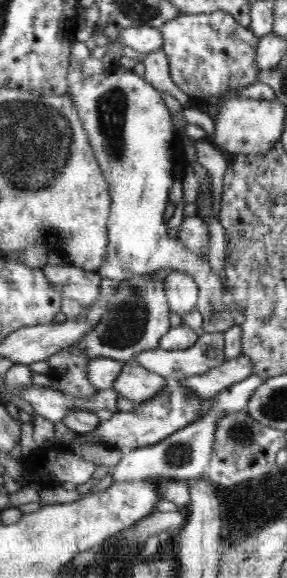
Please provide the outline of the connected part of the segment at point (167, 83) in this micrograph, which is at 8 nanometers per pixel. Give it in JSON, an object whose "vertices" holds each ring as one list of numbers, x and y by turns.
{"vertices":[[164,49,158,52,146,54,143,61,146,73,144,73,144,80,154,87,158,92,171,95,178,100,182,107,187,107,191,104,190,97,186,96,171,79,169,74,168,56,164,54]]}

